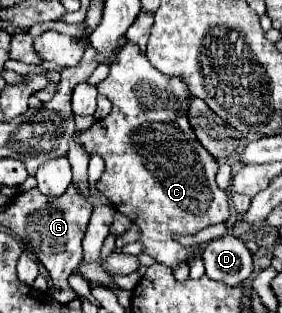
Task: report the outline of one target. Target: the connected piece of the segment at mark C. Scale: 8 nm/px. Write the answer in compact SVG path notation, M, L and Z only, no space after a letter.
M126 43L122 51L110 65L108 77L98 85L98 93L106 95L112 101L112 111L108 117L96 121L90 129L80 133L80 143L88 153L102 155L106 169L96 183L96 189L108 197L114 209L126 215L132 223L140 227L140 243L144 253L154 257L154 261L170 267L172 271L180 263L188 263L194 257L196 247L180 245L174 235L196 235L198 231L224 223L228 219L228 197L222 189L218 189L214 177L218 171L216 159L200 145L194 131L188 125L188 103L190 93L188 87L176 79L166 77L164 73L156 71L146 55L138 51L136 45Z

